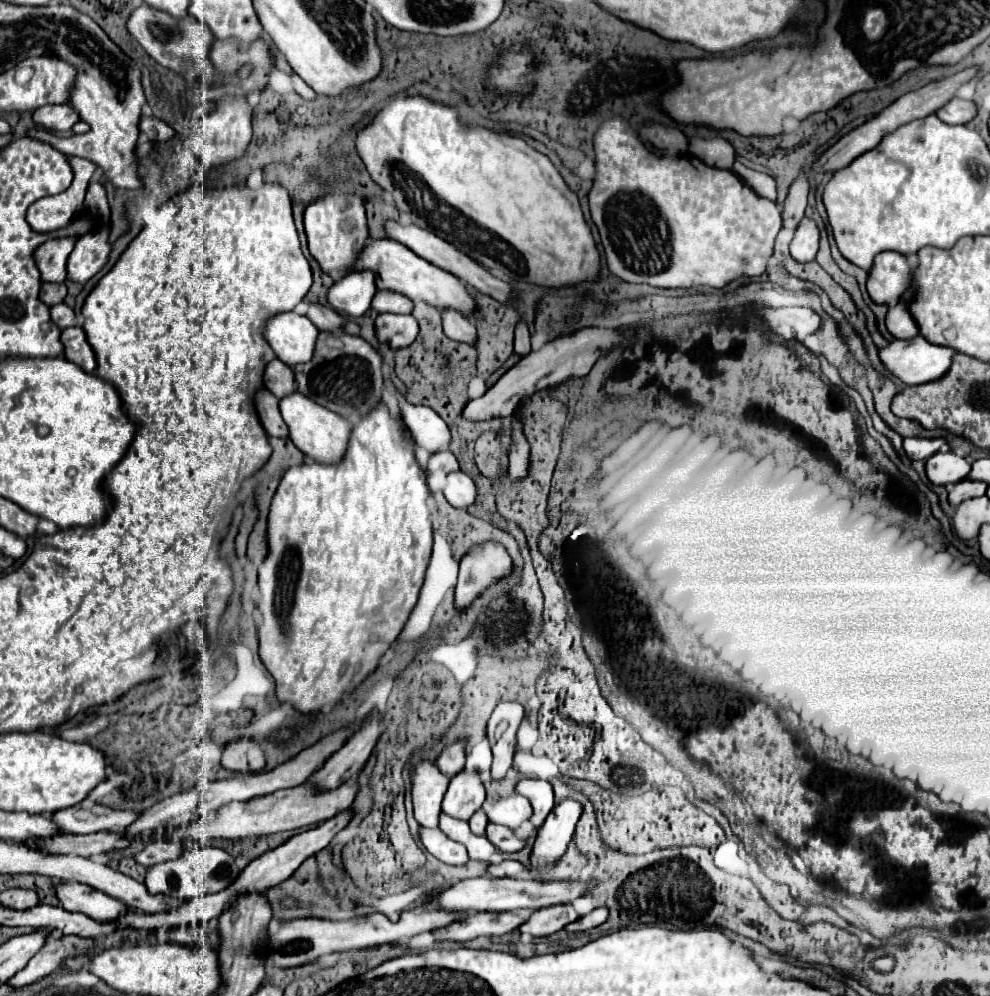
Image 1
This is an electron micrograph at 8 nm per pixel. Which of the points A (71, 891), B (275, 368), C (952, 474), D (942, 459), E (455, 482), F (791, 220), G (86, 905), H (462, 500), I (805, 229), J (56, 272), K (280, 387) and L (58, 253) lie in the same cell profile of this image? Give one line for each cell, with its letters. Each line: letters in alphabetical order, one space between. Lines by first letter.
A G
B K
C D
E H
F
I
J L

